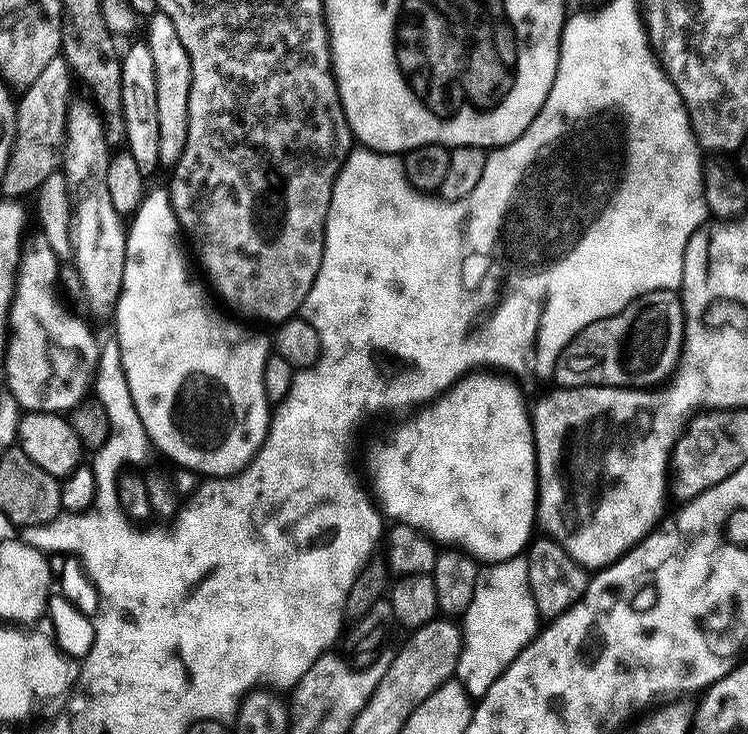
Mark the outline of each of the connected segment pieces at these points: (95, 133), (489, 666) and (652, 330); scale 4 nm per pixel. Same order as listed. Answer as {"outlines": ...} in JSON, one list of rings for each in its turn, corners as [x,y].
{"outlines":[[[[74,110],[69,113],[62,171],[76,199],[72,213],[72,260],[78,274],[82,274],[82,286],[86,286],[87,307],[96,312],[104,312],[107,308],[108,311],[115,309],[116,299],[120,296],[126,262],[126,232],[122,224],[120,228],[121,213],[114,210],[110,202],[110,190],[106,190],[109,145],[106,143],[101,117],[95,111],[92,112]]],[[[521,554],[509,560],[497,560],[481,567],[480,577],[474,586],[474,598],[462,617],[464,649],[460,652],[460,661],[456,667],[455,679],[468,692],[469,696],[479,698],[494,686],[494,682],[518,658],[518,654],[527,646],[541,627],[542,617],[536,609],[534,594],[530,594],[530,566],[527,555]]],[[[675,291],[642,294],[621,312],[586,326],[562,350],[551,379],[561,388],[581,388],[604,384],[608,388],[656,386],[671,377],[684,347],[684,314],[681,297]]]]}

